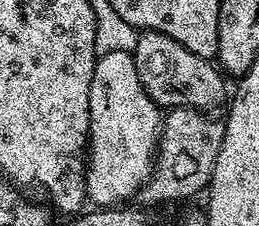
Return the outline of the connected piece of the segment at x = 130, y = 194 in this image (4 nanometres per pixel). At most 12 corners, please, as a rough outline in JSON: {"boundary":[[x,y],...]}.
{"boundary":[[97,55],[86,197],[114,208],[154,173],[163,111],[134,55]]}

